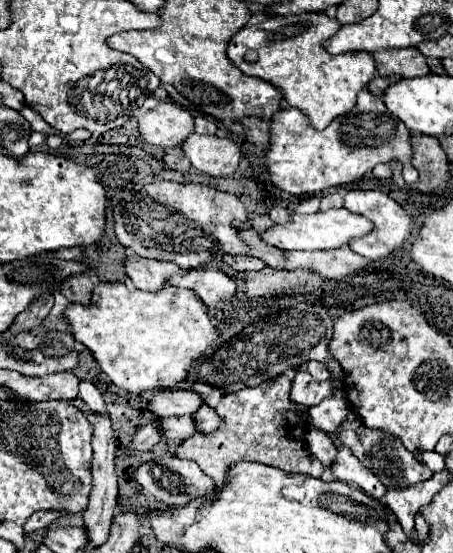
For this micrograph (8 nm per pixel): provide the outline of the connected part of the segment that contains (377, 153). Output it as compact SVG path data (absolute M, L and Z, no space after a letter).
M363 89L357 95L357 105L353 111L337 117L327 129L317 131L307 125L307 115L299 113L299 109L283 109L275 113L271 119L271 151L265 153L265 163L269 169L269 179L279 189L293 193L293 195L305 195L305 193L317 193L335 185L347 185L357 179L361 179L367 171L371 171L377 163L391 163L391 161L403 163L403 173L407 183L415 183L419 179L419 173L415 173L415 167L411 165L411 133L399 121L395 115L389 113L383 99L375 97L371 91Z

